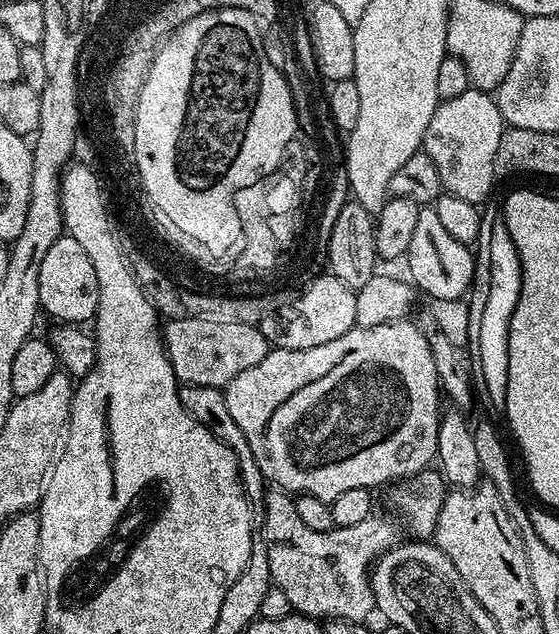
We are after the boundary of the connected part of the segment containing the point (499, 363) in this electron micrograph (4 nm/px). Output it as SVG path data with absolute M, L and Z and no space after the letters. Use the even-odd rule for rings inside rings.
M493 216L490 235L490 292L486 294L486 307L482 310L482 319L474 325L474 347L476 345L476 357L480 360L480 377L484 380L484 393L496 411L503 410L506 399L510 319L514 315L514 307L518 307L521 287L520 256L506 231L503 216Z

